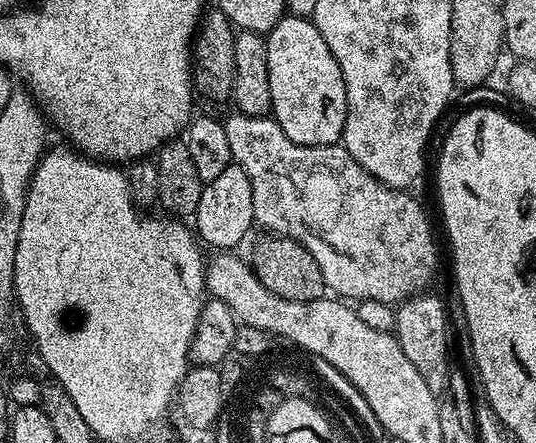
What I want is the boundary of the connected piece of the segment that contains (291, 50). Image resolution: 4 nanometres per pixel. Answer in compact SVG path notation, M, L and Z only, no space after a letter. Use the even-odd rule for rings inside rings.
M282 16L265 36L265 45L267 78L271 82L271 116L283 134L291 142L312 148L338 143L347 122L347 86L335 54L327 50L327 42L323 42L323 34L319 34L312 19Z

